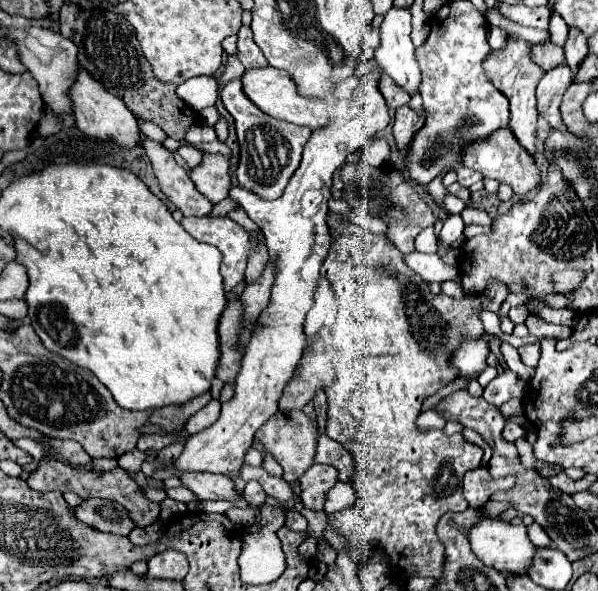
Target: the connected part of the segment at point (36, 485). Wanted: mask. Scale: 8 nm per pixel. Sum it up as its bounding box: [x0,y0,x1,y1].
[26,459,160,527]

